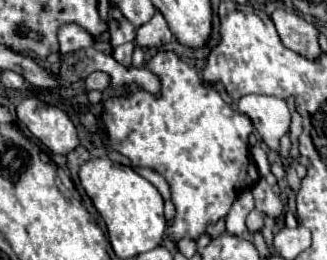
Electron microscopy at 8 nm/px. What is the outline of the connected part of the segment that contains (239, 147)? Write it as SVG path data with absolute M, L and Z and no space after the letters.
M159 51L145 63L145 67L159 77L161 91L159 95L153 95L139 87L127 95L109 97L101 111L105 147L125 155L133 167L149 167L165 177L177 209L177 215L167 229L167 237L171 241L179 241L183 237L199 239L205 235L209 223L217 223L221 217L227 217L239 193L253 189L253 185L259 181L257 165L249 153L249 133L253 131L253 123L247 115L241 115L231 105L227 105L221 95L173 51Z

